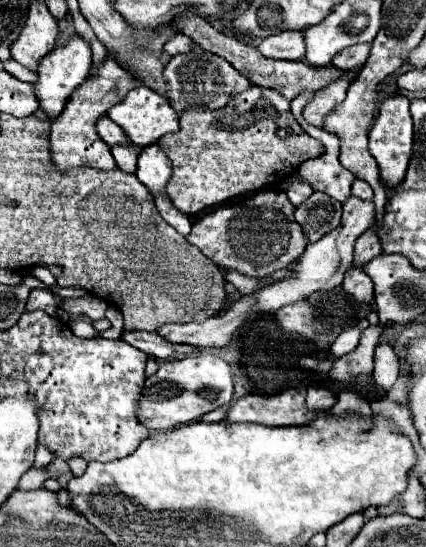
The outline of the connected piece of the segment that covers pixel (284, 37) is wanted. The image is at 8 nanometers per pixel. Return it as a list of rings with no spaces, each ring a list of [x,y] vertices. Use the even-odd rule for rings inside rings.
[[[280,32],[262,40],[256,50],[264,58],[272,60],[300,60],[304,52],[302,34],[300,32]]]

